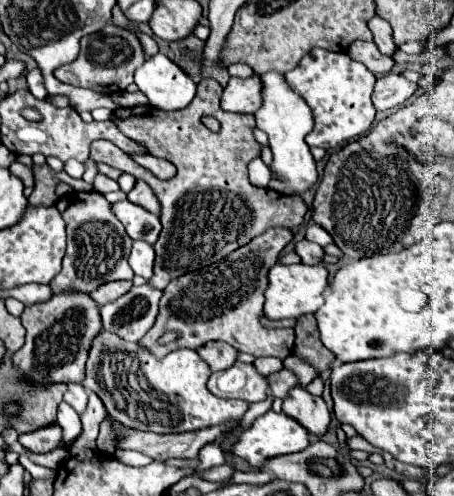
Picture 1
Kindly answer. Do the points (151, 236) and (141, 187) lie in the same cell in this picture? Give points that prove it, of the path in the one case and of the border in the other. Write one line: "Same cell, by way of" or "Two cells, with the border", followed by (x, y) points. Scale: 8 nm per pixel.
Two cells, with the border (128, 200), (130, 202), (133, 202), (134, 204), (137, 204), (138, 206), (142, 206), (142, 208), (149, 210), (152, 214), (158, 215), (159, 217)

